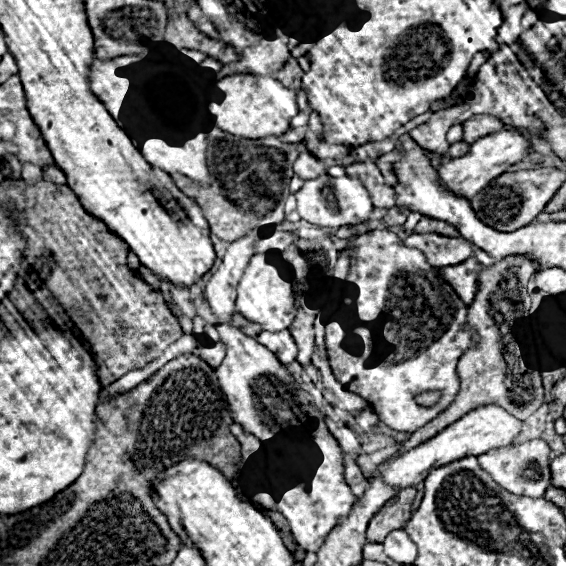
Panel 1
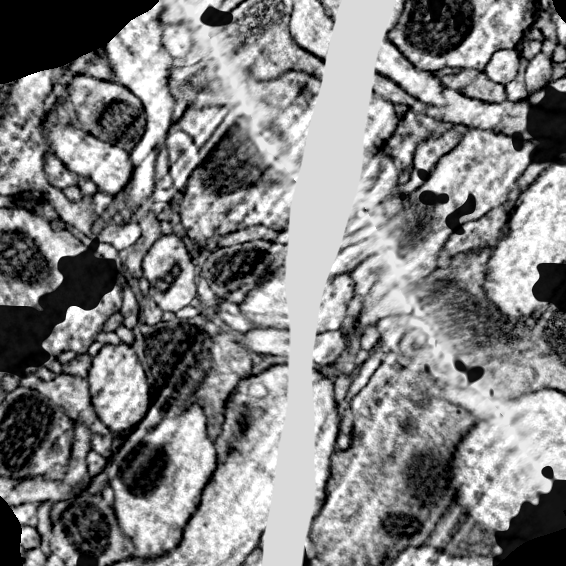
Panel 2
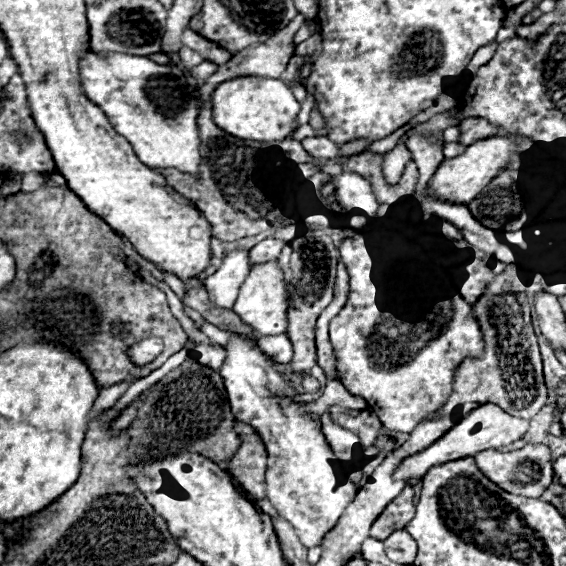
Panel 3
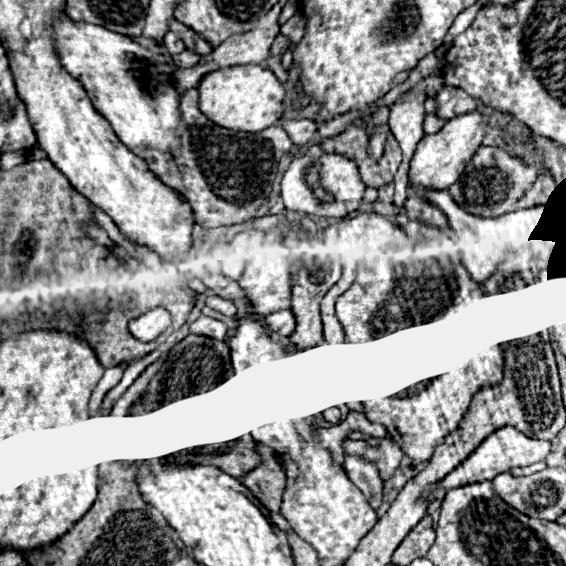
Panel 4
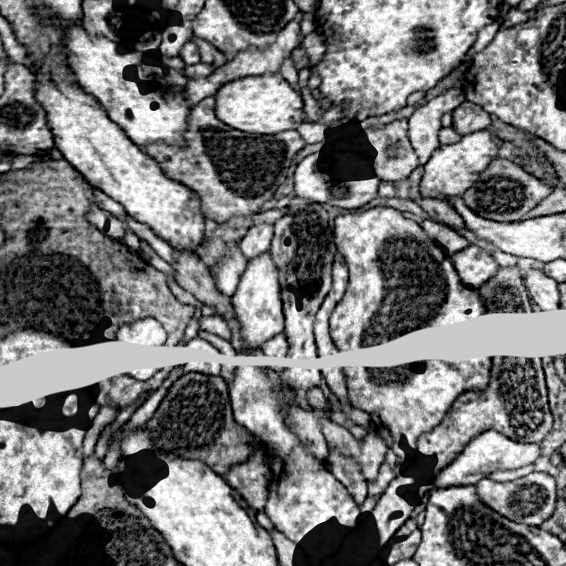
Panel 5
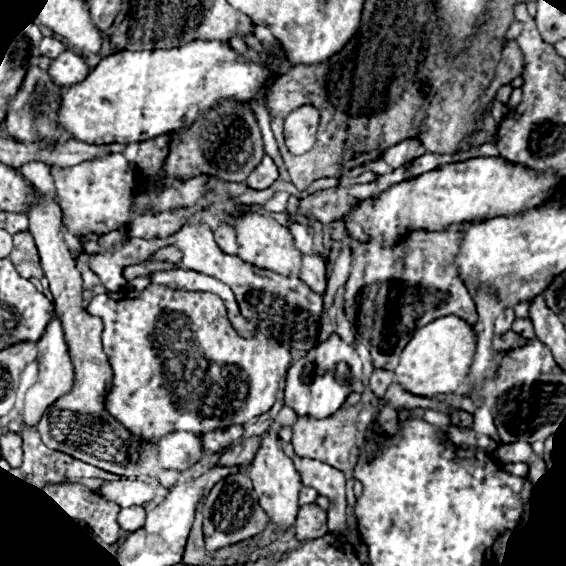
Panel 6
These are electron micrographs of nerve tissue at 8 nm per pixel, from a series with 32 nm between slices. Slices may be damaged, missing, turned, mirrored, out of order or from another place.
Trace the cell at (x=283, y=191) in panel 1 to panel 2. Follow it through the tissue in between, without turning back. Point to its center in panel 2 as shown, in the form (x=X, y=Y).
(x=181, y=360)

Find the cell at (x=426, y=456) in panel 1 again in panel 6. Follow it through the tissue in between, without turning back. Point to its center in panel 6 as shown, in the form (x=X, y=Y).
(x=54, y=378)

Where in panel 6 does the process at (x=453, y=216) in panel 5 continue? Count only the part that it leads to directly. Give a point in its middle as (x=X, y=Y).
(x=240, y=455)

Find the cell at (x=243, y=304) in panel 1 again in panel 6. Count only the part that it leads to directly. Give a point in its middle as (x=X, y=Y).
(x=262, y=242)

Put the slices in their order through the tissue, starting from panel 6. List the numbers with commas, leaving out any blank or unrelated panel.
6, 5, 4, 3, 2, 1

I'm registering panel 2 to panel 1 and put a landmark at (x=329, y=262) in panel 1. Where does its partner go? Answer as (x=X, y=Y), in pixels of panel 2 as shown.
(x=225, y=254)

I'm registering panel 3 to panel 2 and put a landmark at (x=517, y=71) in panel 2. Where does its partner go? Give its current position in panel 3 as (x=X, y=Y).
(x=391, y=558)

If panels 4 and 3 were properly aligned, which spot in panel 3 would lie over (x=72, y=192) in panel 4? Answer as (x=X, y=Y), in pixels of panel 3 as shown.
(x=91, y=215)

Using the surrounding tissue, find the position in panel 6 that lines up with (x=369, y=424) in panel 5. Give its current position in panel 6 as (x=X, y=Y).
(x=133, y=286)

